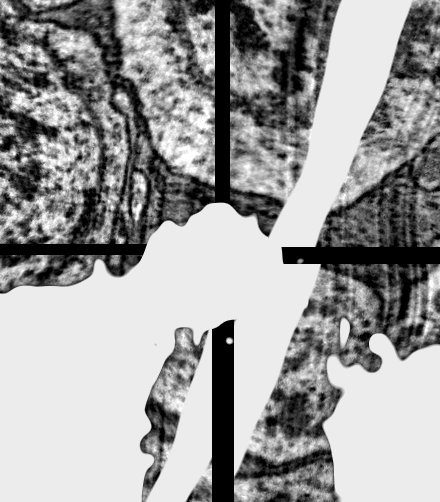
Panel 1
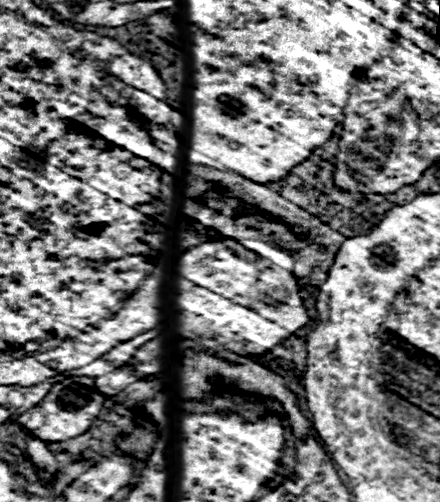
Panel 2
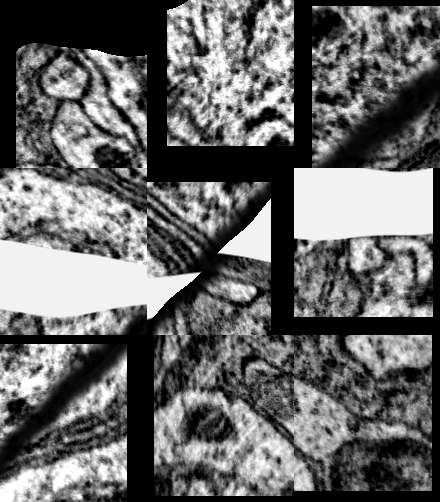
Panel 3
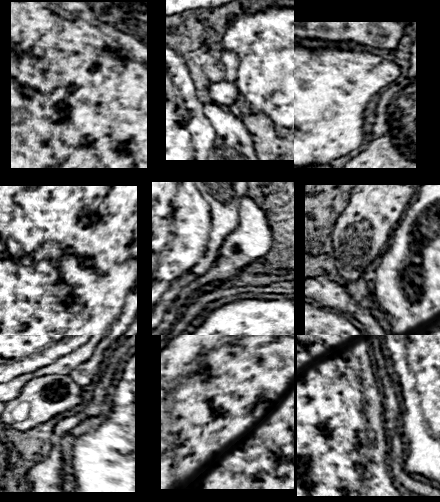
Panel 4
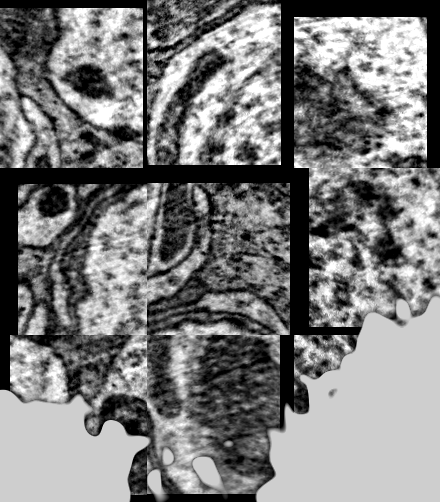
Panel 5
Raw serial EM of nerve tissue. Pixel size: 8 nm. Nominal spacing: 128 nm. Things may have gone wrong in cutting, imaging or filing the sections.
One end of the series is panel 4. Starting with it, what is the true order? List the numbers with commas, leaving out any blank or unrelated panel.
4, 3, 5, 2, 1

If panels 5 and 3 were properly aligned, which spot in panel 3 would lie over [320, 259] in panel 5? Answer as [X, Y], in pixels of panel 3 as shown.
[372, 90]

